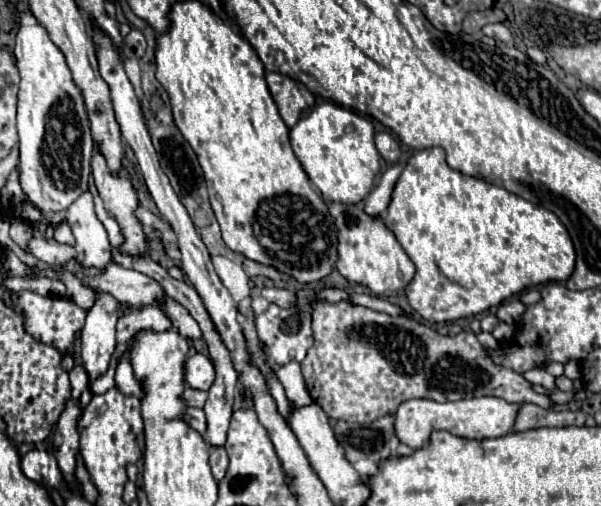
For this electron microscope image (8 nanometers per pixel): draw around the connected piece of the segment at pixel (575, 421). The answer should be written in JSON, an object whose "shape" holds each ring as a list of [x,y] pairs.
{"shape":[[[523,403],[513,431],[529,431],[529,429],[537,429],[537,427],[571,427],[571,425],[585,425],[585,413],[583,411],[571,411],[571,409],[563,409],[563,411],[547,411],[539,405],[533,403]]]}

